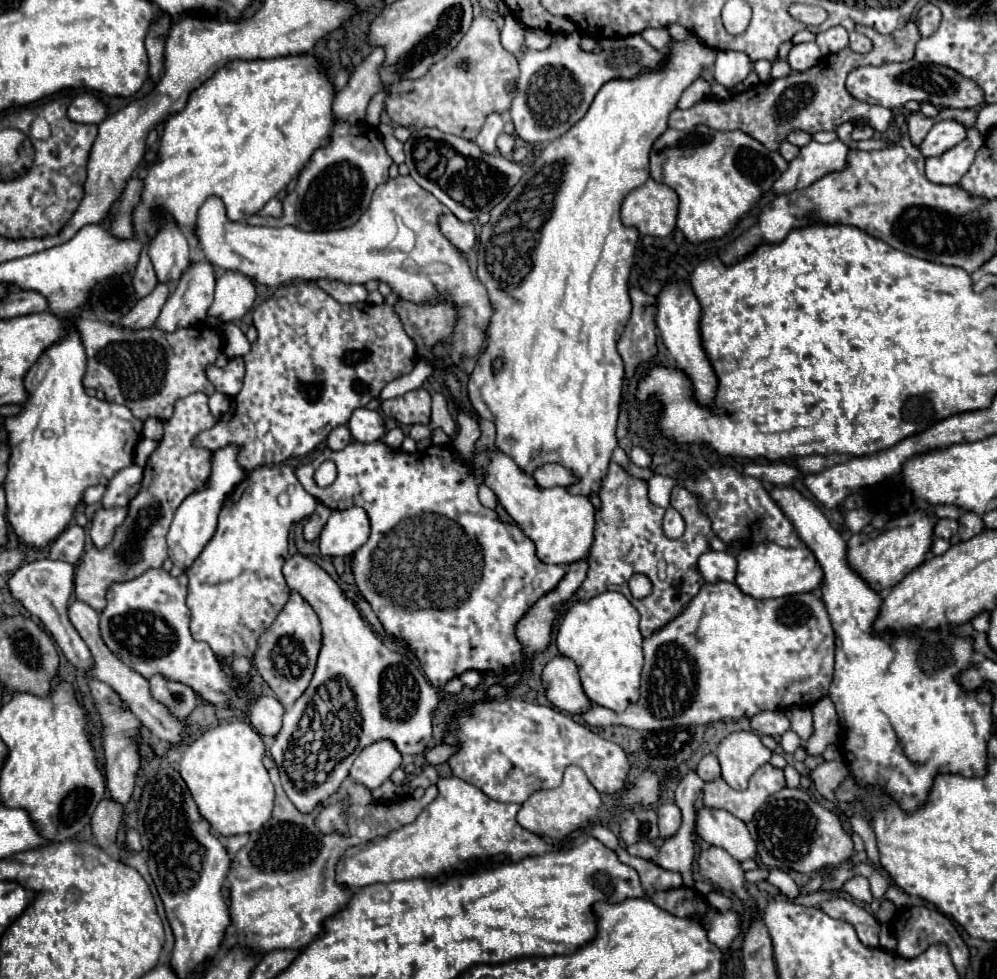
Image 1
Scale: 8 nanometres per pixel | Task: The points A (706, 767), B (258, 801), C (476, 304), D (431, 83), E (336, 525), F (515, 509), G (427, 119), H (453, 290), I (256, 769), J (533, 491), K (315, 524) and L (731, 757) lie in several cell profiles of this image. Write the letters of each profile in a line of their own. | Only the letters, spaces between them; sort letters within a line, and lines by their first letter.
A
B I
C H
D G
E
F J
K
L

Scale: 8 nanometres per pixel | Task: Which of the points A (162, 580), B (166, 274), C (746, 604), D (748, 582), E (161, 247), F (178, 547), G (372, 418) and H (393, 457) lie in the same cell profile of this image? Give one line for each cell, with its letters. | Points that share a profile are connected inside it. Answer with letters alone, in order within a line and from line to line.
A
B E
C
D
F
G
H

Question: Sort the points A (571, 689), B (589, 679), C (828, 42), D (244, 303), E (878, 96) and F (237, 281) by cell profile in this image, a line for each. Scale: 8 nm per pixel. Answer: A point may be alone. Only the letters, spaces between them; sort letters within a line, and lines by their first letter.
A
B
C
D F
E

